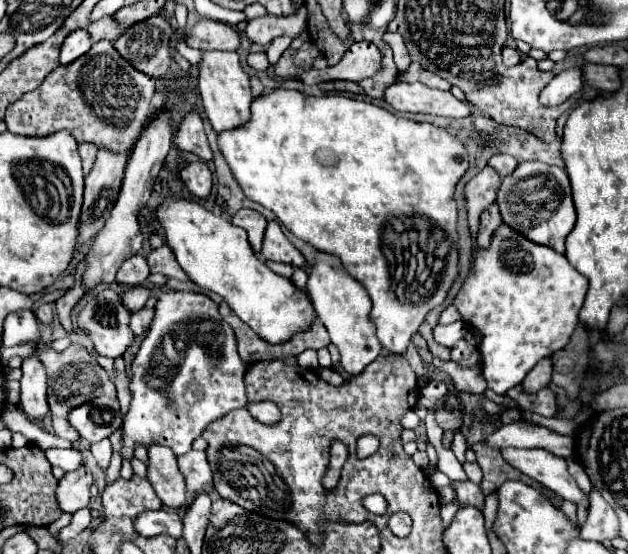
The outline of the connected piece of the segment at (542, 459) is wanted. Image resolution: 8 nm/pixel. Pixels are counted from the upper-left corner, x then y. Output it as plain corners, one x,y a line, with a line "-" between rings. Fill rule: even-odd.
503,448
501,450
507,464
523,472
525,476
537,480
545,488
553,490
555,494
563,496
565,500
573,500
579,504
579,524
587,518
587,500
585,494
577,488
573,476
567,472
567,462
559,456
553,456
547,450
535,448
535,450
519,450
519,448

